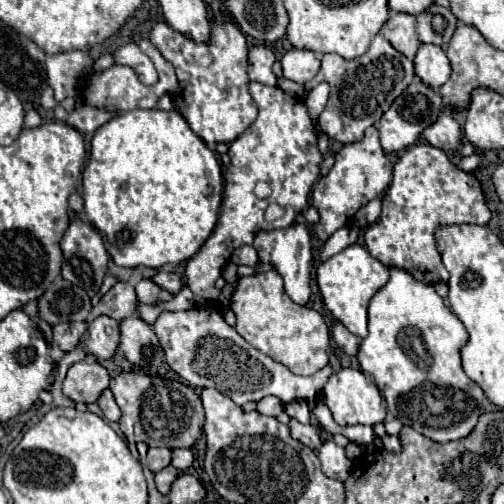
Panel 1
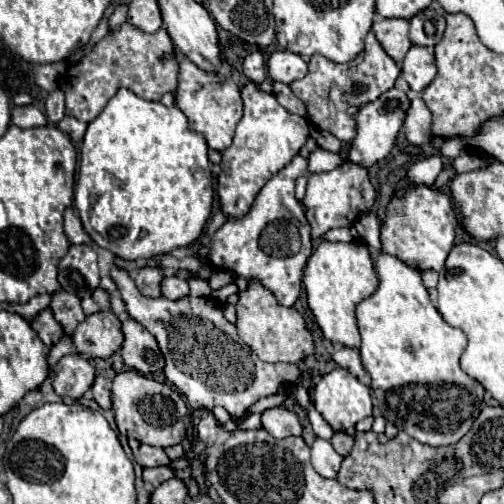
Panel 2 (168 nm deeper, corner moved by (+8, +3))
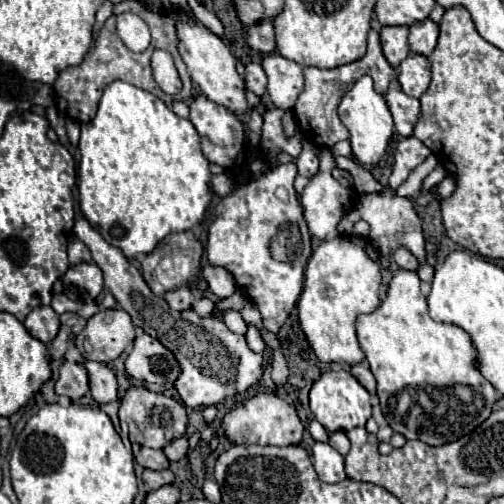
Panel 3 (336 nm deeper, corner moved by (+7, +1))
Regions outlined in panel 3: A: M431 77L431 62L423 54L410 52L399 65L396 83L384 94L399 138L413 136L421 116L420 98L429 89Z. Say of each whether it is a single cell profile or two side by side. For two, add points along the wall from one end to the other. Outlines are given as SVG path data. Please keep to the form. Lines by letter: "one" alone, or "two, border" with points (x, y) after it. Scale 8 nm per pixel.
A: two, border (395, 83), (406, 93), (419, 99)

